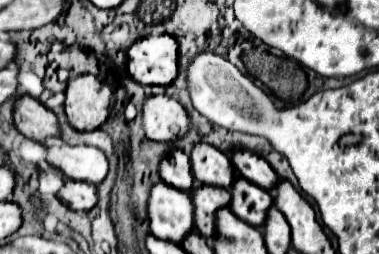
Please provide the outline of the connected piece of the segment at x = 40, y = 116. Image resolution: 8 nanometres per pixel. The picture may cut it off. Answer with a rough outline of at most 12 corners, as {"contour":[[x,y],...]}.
{"contour":[[30,96],[16,128],[38,144],[62,136],[56,114]]}

